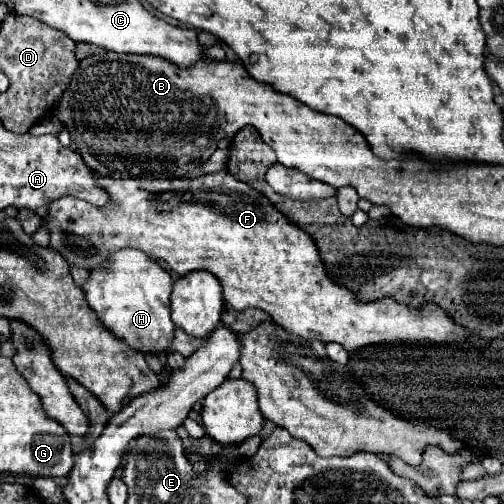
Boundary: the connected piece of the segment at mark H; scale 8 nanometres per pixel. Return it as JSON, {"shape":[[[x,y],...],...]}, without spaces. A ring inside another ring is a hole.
{"shape":[[[120,250],[114,252],[106,266],[92,270],[90,280],[84,284],[84,294],[88,304],[96,310],[100,320],[104,320],[104,326],[108,326],[116,336],[124,338],[126,344],[140,352],[168,352],[174,324],[170,320],[170,290],[172,290],[172,278],[166,270],[162,270],[154,260],[148,256],[142,256],[140,250]]]}

